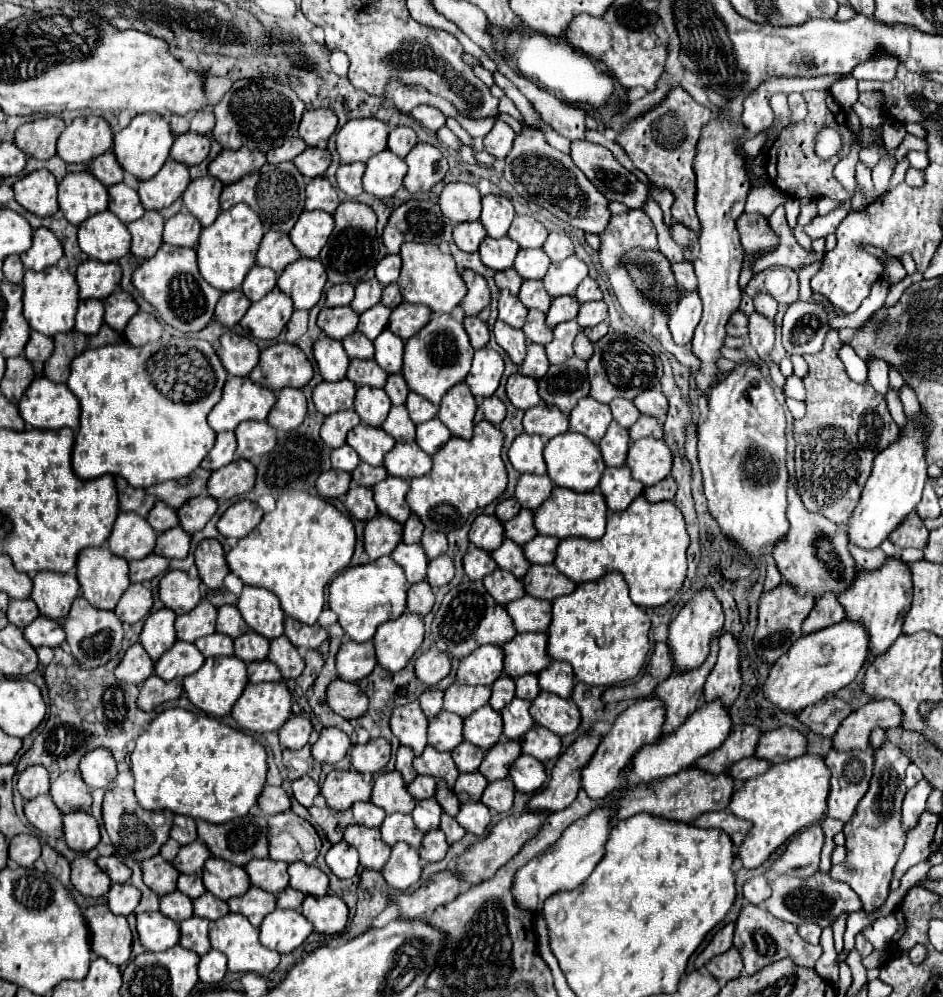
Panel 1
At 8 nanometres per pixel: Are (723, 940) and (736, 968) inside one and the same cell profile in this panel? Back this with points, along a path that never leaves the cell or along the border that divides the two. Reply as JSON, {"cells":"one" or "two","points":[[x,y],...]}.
{"cells":"two","points":[[705,966],[707,962],[710,962],[713,958],[716,958],[721,954],[724,954],[725,952],[727,952],[727,950],[730,950],[733,947]]}

